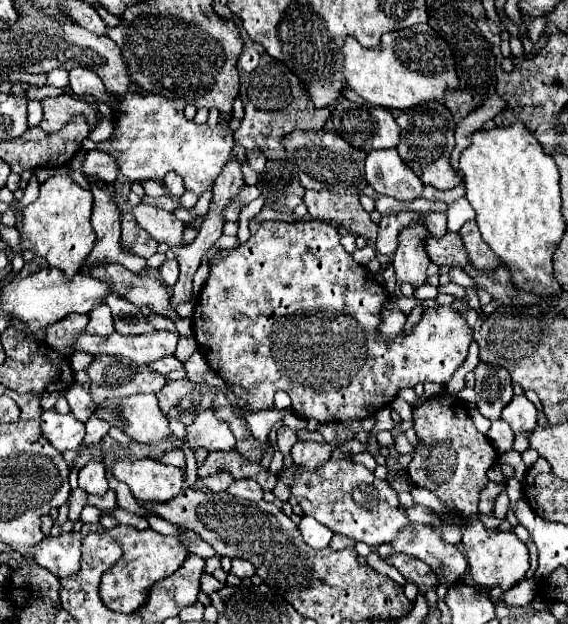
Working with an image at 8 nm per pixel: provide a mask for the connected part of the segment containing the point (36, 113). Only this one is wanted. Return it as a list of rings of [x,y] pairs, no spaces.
[[[28,99],[28,127],[34,127],[42,121],[42,103],[38,99]]]

